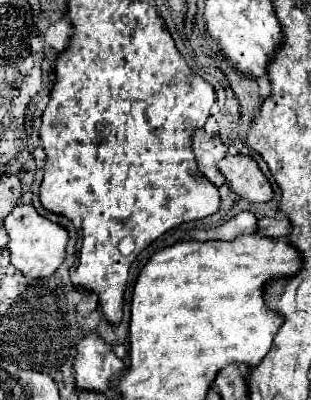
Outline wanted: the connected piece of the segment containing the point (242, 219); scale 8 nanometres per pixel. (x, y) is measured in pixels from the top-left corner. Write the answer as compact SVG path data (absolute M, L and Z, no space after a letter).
M242 211L220 227L214 227L214 229L208 229L208 231L198 231L198 241L208 241L208 239L230 241L236 235L256 233L256 231L258 231L258 217L252 211Z

